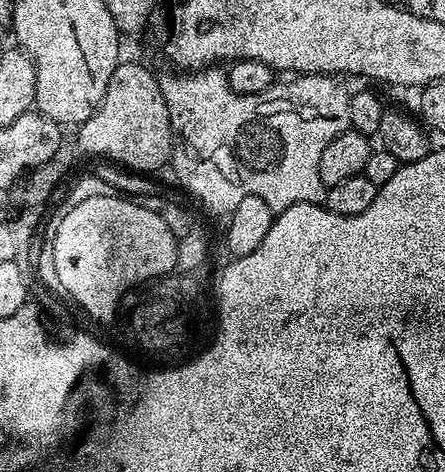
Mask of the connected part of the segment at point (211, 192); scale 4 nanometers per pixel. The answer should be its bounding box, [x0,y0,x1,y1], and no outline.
[158,65,349,213]

